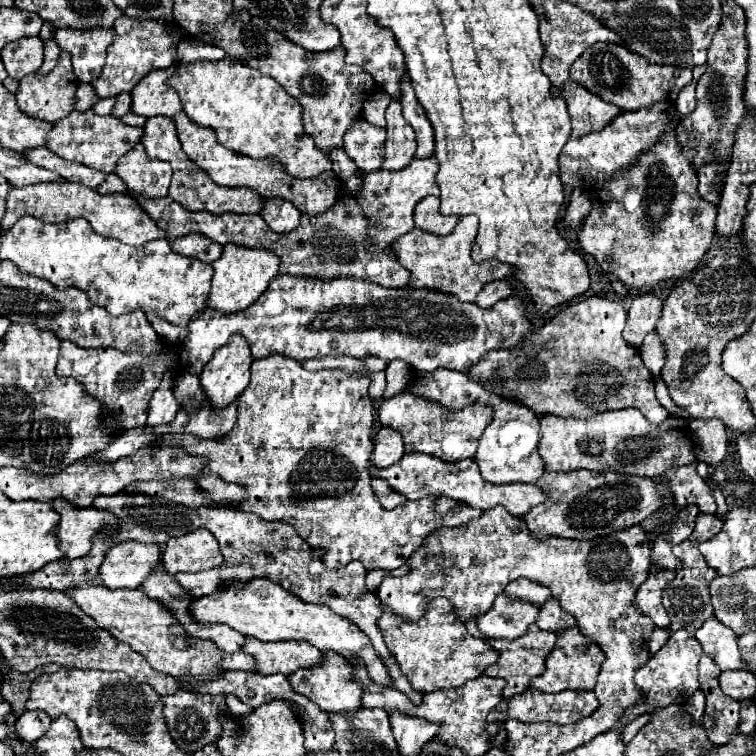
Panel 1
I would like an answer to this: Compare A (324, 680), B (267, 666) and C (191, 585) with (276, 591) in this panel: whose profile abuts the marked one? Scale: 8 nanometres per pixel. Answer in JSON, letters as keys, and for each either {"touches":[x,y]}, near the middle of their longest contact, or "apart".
{"A":{"touches":[337,653]},"B":{"touches":[286,640]},"C":{"touches":[208,594]}}

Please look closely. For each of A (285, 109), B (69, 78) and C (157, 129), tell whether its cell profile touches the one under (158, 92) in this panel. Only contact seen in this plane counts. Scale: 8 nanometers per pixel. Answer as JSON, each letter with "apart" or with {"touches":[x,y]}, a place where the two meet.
{"A":{"touches":[174,89]},"B":"apart","C":{"touches":[159,115]}}

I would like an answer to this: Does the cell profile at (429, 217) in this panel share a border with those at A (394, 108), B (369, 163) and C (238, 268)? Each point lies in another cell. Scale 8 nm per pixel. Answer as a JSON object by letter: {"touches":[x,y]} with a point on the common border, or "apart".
{"A":"apart","B":"apart","C":"apart"}

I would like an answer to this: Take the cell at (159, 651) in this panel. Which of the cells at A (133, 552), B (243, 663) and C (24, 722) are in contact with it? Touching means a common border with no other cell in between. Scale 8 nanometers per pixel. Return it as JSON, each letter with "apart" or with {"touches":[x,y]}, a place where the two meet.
{"A":{"touches":[118,588]},"B":{"touches":[219,661]},"C":"apart"}

